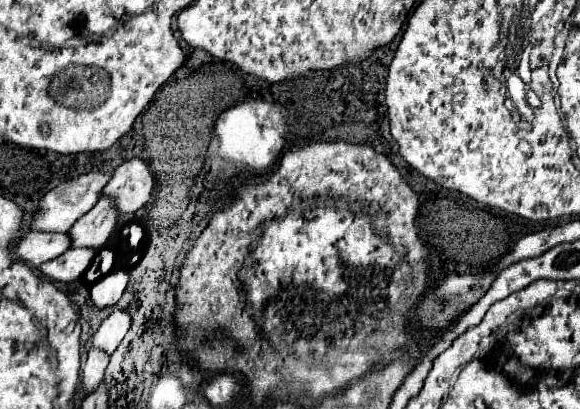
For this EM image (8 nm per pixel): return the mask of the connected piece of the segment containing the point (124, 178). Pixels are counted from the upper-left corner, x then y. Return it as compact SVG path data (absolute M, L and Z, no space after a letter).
M132 158L114 170L100 196L110 196L120 214L130 214L146 206L152 190L154 178L148 170L148 164L140 158Z

